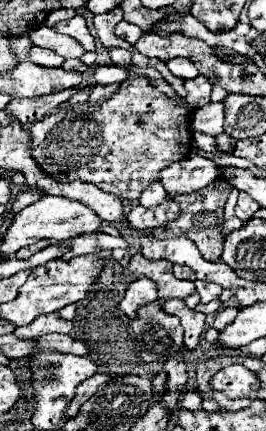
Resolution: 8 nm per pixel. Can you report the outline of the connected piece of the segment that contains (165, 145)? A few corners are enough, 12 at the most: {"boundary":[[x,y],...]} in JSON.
{"boundary":[[128,72],[30,126],[44,172],[138,200],[194,144],[192,108]]}

